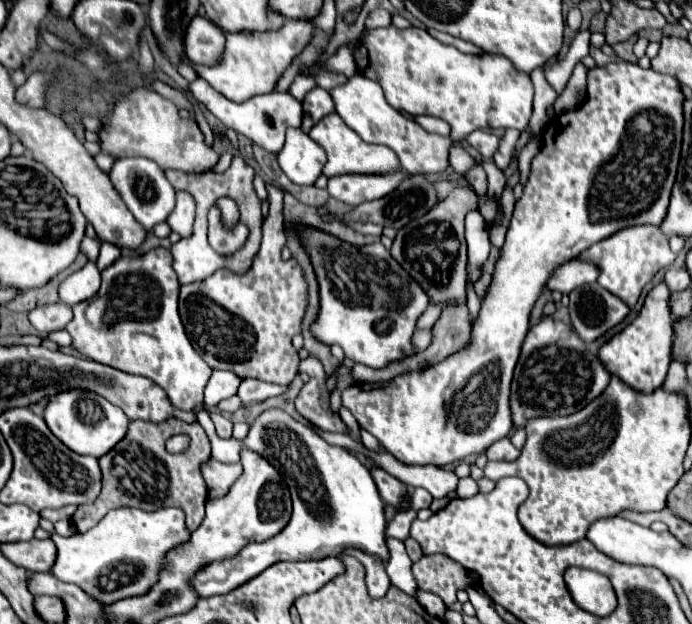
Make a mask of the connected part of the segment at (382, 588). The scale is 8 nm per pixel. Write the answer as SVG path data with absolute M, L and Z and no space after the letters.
M346 548L342 554L350 554L350 556L358 558L364 564L364 568L366 568L366 584L368 584L370 596L382 598L388 592L390 578L386 576L382 558L378 558L374 554L368 554L364 550L358 550L358 548Z

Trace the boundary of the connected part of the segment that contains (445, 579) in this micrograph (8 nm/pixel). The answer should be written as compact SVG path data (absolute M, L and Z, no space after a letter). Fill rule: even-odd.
M444 554L422 556L414 564L412 572L418 582L418 588L440 596L446 606L456 602L456 592L468 582L466 570Z

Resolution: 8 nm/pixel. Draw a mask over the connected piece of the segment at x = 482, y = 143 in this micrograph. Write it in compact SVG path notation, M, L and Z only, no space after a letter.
M482 130L472 132L466 140L468 140L468 142L482 154L482 160L492 158L494 152L496 152L498 146L500 146L500 138L498 138L498 136L488 134L488 132L482 132Z

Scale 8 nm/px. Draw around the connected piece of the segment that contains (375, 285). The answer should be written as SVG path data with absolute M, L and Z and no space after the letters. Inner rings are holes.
M298 224L296 226L298 240L302 248L306 248L316 280L318 280L318 290L320 290L320 308L318 316L310 326L312 336L326 344L326 342L336 342L342 346L346 358L366 364L366 366L386 366L392 360L400 360L408 354L412 354L410 338L416 326L418 316L426 310L428 300L422 288L410 276L402 270L402 266L390 256L390 252L382 246L382 242L366 244L366 246L354 246L348 244L324 230L312 228Z

